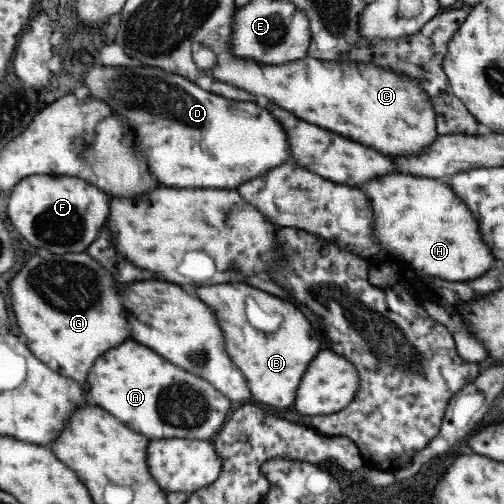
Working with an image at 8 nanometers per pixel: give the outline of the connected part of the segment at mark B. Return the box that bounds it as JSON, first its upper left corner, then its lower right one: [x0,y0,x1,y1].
[195,282,324,408]

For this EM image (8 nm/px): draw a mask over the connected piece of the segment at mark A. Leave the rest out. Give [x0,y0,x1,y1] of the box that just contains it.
[87,342,235,440]

